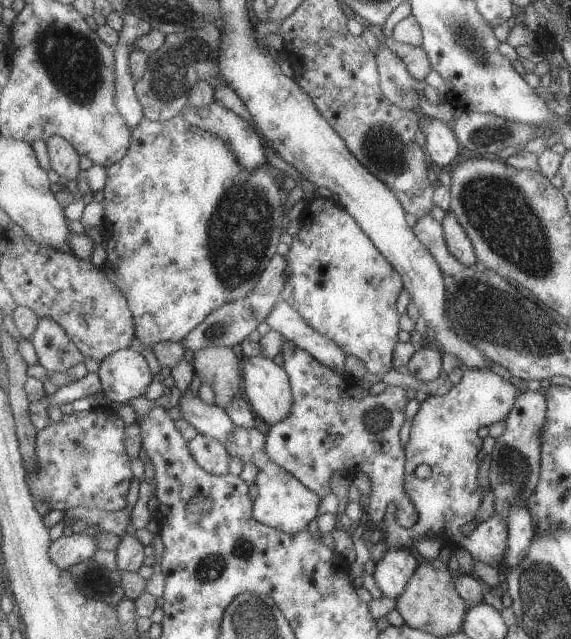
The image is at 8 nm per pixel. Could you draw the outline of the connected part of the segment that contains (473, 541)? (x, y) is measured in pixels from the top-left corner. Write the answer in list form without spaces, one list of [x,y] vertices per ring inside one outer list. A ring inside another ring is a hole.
[[[462,369],[460,381],[454,384],[450,390],[440,396],[428,395],[424,401],[419,402],[419,408],[411,420],[409,429],[409,438],[404,445],[405,462],[403,465],[403,488],[406,497],[410,499],[414,511],[417,513],[417,520],[410,527],[400,527],[395,522],[395,505],[390,502],[385,507],[385,514],[378,528],[382,531],[382,541],[386,543],[386,551],[390,549],[409,549],[414,551],[411,544],[416,539],[422,537],[434,537],[440,542],[456,543],[462,547],[462,551],[466,550],[470,553],[473,561],[480,561],[484,565],[490,567],[500,567],[504,549],[506,549],[507,523],[500,515],[493,513],[488,519],[480,520],[476,517],[482,498],[483,489],[476,481],[476,469],[478,469],[478,451],[480,450],[482,440],[478,438],[478,429],[480,427],[488,427],[496,421],[504,421],[507,413],[512,407],[518,389],[514,388],[506,379],[497,374],[484,369]],[[418,465],[428,465],[430,467],[430,476],[424,479],[418,479],[414,475],[414,469]],[[475,521],[474,529],[468,534],[463,535],[461,531],[462,525]]]

